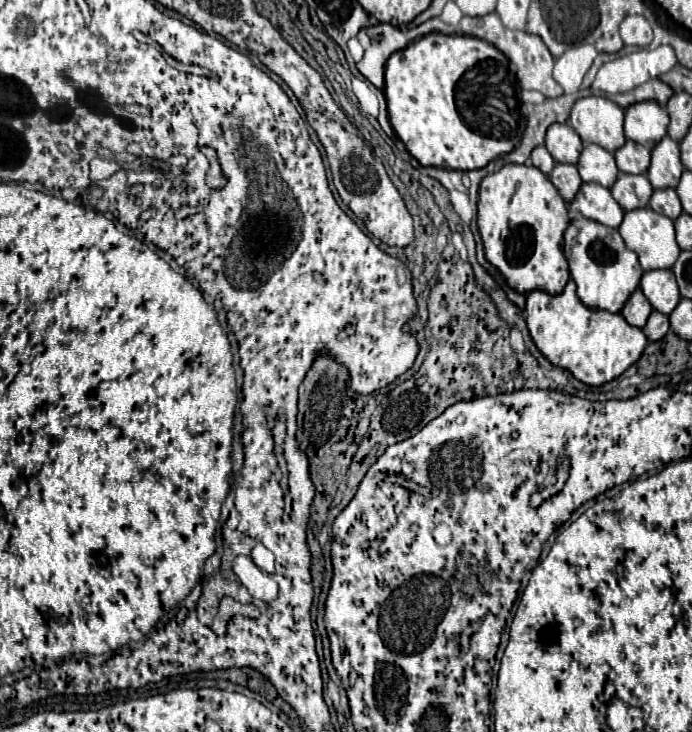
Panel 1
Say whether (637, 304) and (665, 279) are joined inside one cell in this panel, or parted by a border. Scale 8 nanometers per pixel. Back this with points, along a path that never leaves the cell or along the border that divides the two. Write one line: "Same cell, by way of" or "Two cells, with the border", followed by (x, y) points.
Two cells, with the border (640, 287), (642, 289), (642, 292), (644, 293), (644, 296), (646, 296), (648, 302), (650, 302), (650, 304), (652, 305), (653, 310)

